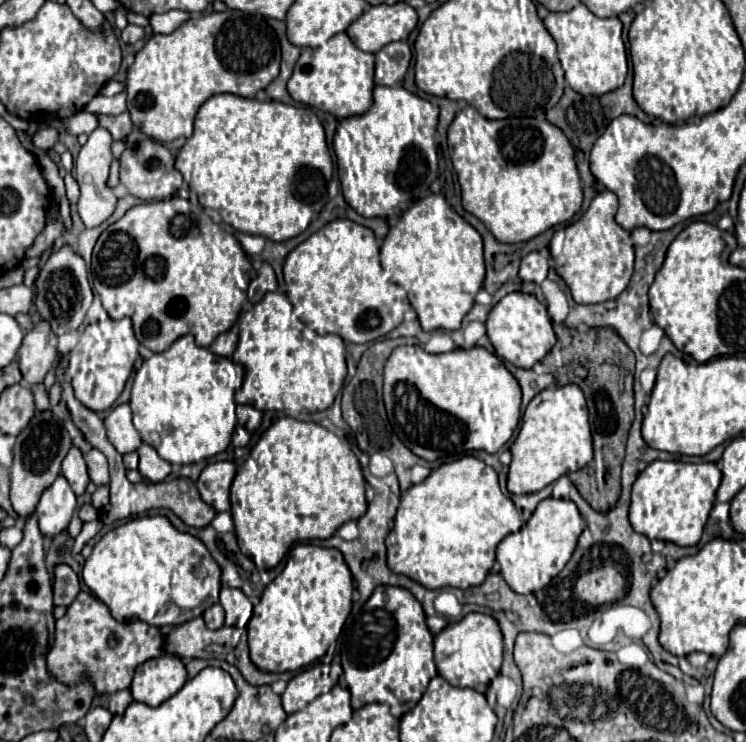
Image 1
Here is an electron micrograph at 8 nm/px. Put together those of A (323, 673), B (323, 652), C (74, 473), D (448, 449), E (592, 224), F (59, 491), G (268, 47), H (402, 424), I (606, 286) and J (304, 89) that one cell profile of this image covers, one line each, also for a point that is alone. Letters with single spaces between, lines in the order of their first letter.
A
B
C
D H
E I
F
G
J

